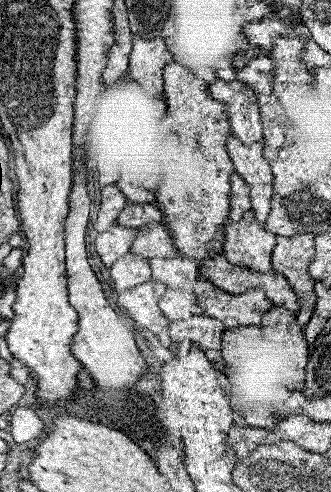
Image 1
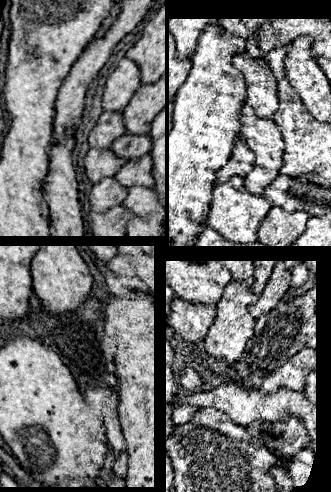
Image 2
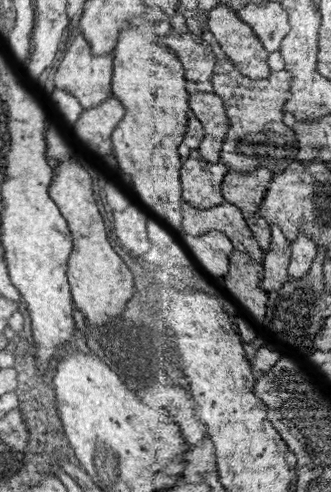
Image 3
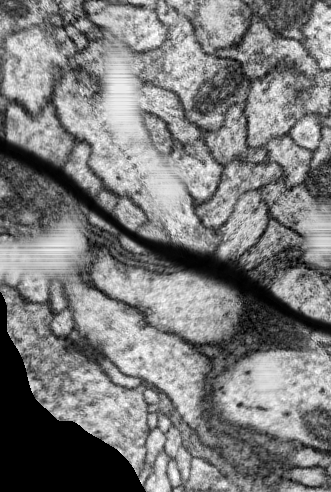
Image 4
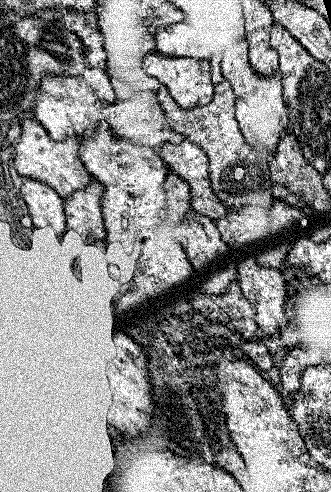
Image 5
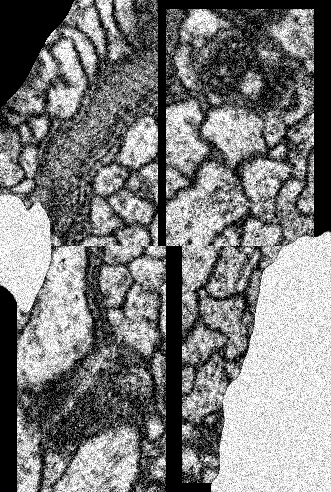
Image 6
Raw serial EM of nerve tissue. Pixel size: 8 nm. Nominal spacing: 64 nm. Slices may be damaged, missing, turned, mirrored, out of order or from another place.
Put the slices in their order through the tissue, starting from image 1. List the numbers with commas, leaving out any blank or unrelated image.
1, 2, 3, 4, 5, 6

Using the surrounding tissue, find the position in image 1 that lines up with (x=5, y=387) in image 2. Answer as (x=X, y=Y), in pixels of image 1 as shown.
(x=78, y=485)

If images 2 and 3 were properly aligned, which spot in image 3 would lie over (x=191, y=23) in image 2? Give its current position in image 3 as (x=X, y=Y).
(x=104, y=9)

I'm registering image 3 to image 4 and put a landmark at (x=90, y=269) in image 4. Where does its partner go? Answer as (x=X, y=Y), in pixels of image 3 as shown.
(x=62, y=187)

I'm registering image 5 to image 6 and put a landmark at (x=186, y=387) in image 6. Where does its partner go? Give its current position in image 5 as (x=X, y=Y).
(x=253, y=310)

